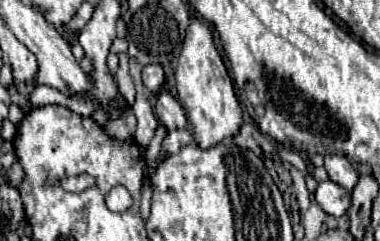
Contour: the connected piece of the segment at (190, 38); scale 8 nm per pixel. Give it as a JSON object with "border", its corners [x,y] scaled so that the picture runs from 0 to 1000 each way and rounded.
{"border":[[[511,79],[489,129],[479,220],[468,237],[468,278],[458,303],[468,419],[489,452],[495,519],[505,535],[511,593],[526,618],[563,610],[589,577],[611,577],[637,519],[637,452],[621,411],[611,328],[589,278],[584,237],[574,228],[558,137],[537,87]]]}

